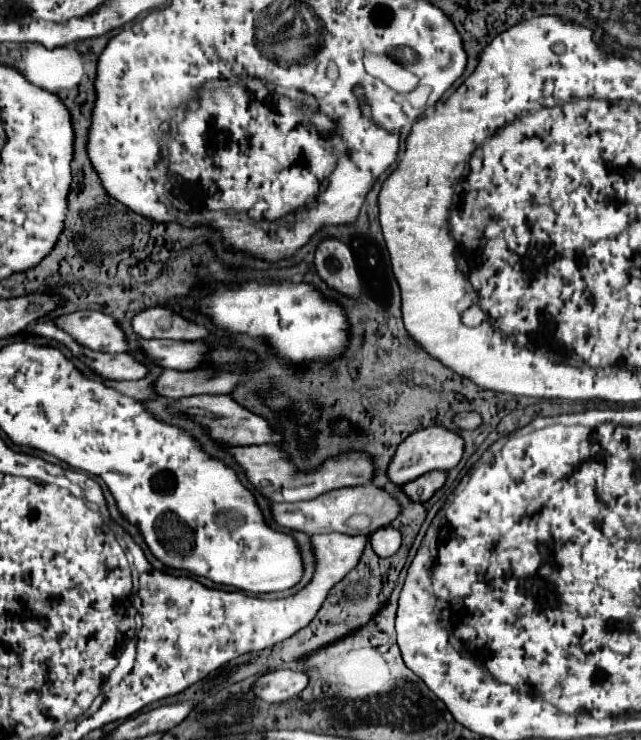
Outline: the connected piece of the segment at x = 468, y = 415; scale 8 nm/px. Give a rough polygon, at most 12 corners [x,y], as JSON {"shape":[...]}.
{"shape":[[463,412],[455,424],[463,430],[475,430],[483,424],[479,412]]}

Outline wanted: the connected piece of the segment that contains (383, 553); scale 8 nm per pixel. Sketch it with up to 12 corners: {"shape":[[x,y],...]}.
{"shape":[[393,526],[371,536],[377,556],[389,558],[401,546],[401,532]]}

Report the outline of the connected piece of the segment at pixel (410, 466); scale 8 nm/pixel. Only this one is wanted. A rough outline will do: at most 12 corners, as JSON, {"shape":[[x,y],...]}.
{"shape":[[443,426],[401,442],[387,474],[407,484],[451,470],[465,440]]}

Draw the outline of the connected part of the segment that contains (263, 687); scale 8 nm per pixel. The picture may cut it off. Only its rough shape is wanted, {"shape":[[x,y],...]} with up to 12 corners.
{"shape":[[283,668],[261,676],[253,692],[283,702],[309,684],[305,672]]}

